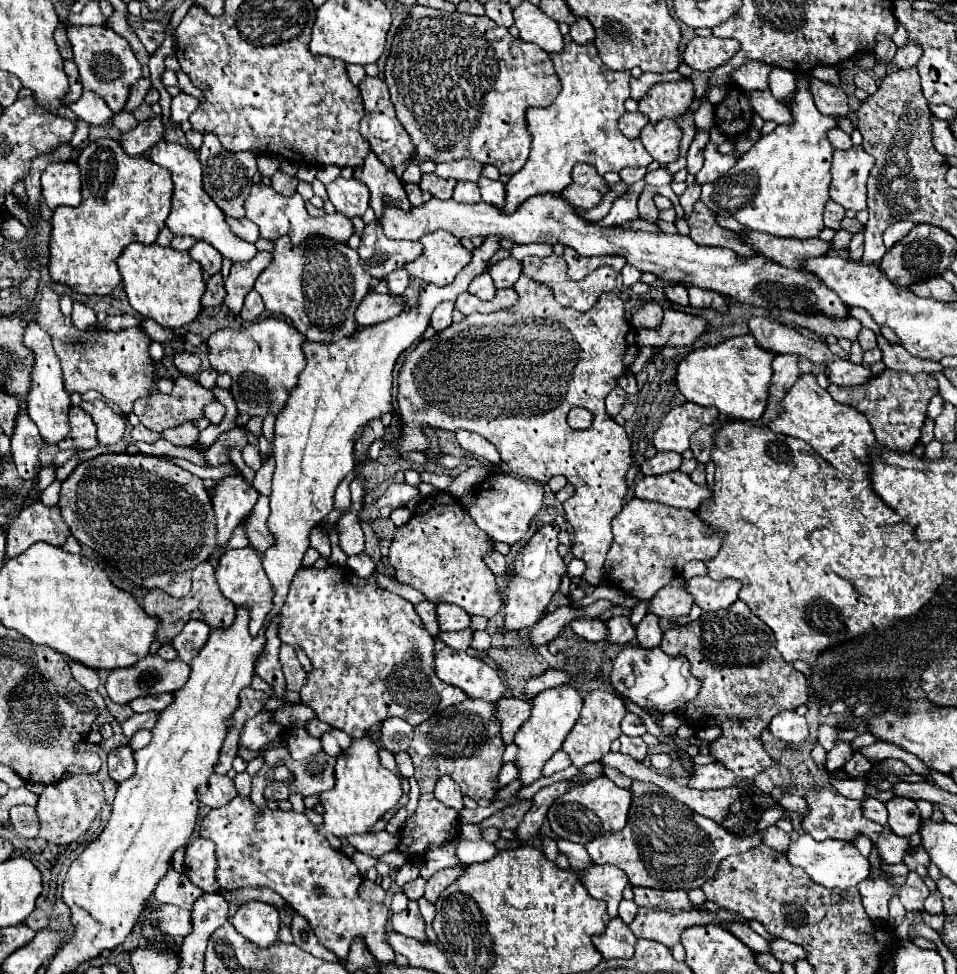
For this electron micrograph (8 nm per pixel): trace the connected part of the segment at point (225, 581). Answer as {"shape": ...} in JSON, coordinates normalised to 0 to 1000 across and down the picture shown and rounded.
{"shape":[[[256,562],[256,564],[241,564],[237,566],[231,576],[229,576],[229,584],[225,586],[225,592],[227,592],[227,599],[231,603],[231,609],[248,623],[256,623],[260,627],[260,650],[266,654],[275,642],[277,642],[277,636],[283,627],[283,615],[285,615],[285,605],[283,605],[283,599],[279,597],[279,590],[277,590],[277,584],[273,580],[273,574],[266,570],[264,562]]]}

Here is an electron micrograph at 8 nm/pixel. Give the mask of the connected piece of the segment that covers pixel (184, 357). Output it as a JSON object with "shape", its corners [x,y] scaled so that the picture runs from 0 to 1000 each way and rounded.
{"shape":[[[195,360],[183,362],[183,364],[181,364],[181,373],[183,373],[183,377],[185,377],[189,383],[193,383],[193,385],[202,385],[202,383],[206,383],[208,377],[210,377],[208,364],[195,362]]]}

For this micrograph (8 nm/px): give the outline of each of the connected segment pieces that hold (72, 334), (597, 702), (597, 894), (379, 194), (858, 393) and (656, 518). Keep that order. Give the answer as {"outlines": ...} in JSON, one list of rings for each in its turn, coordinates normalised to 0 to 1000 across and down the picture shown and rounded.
{"outlines":[[[[45,297],[39,311],[37,330],[49,338],[55,348],[57,362],[64,369],[68,399],[72,403],[89,403],[93,399],[103,401],[110,410],[120,414],[129,426],[139,422],[139,414],[145,408],[152,408],[162,393],[162,379],[156,367],[158,348],[147,336],[137,336],[129,340],[110,340],[106,336],[97,336],[91,340],[83,340],[72,325],[66,325],[62,319],[62,305],[53,297]]],[[[624,707],[624,709],[615,709],[609,716],[607,734],[605,734],[601,746],[597,748],[597,753],[592,755],[592,759],[588,763],[588,769],[595,773],[595,777],[597,777],[597,781],[599,781],[601,787],[609,787],[613,783],[626,781],[630,775],[636,773],[638,761],[649,755],[647,742],[653,736],[653,732],[655,732],[653,722],[645,714],[641,714],[641,711]]],[[[618,888],[618,892],[603,894],[609,911],[618,921],[630,923],[634,927],[636,941],[645,939],[645,929],[651,923],[651,913],[655,911],[655,898],[641,888]]],[[[386,155],[386,159],[381,161],[381,167],[377,171],[377,176],[371,176],[371,184],[379,186],[386,192],[388,198],[388,213],[392,217],[394,223],[398,223],[400,219],[400,210],[402,208],[411,208],[417,210],[421,215],[429,215],[429,208],[419,202],[423,202],[423,194],[421,188],[417,186],[417,182],[411,178],[411,174],[404,174],[404,169],[400,169],[390,155]]],[[[925,379],[921,385],[910,387],[910,391],[902,395],[877,397],[868,393],[864,401],[868,403],[873,412],[889,416],[898,424],[902,424],[918,455],[923,455],[927,461],[946,465],[946,463],[952,463],[960,453],[962,438],[969,430],[971,410],[981,401],[981,393],[971,383],[952,385],[952,383],[939,383],[939,381]]],[[[666,510],[653,516],[643,529],[638,545],[641,557],[632,574],[630,592],[634,599],[664,611],[670,617],[680,615],[693,601],[710,592],[718,576],[741,576],[753,562],[751,549],[743,547],[724,525],[678,516]]]]}

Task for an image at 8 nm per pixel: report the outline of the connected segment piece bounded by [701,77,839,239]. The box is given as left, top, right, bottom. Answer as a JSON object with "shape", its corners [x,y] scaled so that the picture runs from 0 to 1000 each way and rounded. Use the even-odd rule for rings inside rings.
{"shape":[[[832,79],[831,86],[834,90],[831,104],[827,108],[827,120],[829,128],[812,128],[812,132],[804,139],[797,139],[772,165],[766,174],[762,174],[753,184],[735,190],[732,206],[737,210],[753,221],[753,223],[766,223],[774,231],[778,231],[785,237],[797,237],[806,239],[810,243],[854,243],[860,231],[860,215],[866,206],[866,188],[868,188],[868,165],[870,165],[870,149],[864,143],[864,137],[873,130],[877,130],[877,120],[860,118],[850,106],[850,100],[845,93],[845,80]]]}

